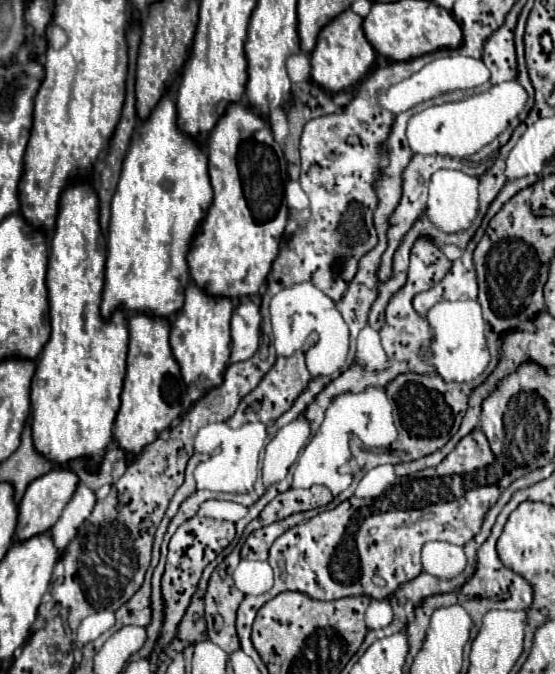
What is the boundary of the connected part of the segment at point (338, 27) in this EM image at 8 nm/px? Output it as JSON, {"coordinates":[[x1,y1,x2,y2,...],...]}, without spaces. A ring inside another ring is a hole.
{"coordinates":[[351,9,343,11,339,17,335,17,317,39,317,47,309,57,311,61,311,77,315,83,319,83,325,91,337,95,349,91,353,85,357,85,375,65,375,49,365,39,363,33,363,17,355,15]]}

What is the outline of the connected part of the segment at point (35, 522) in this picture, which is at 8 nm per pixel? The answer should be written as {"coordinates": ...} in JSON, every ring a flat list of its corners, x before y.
{"coordinates":[[57,467,57,469,49,471,47,475,35,479,35,481,27,487,27,491,25,491,25,495,23,495,21,503,19,503,19,519,17,519,15,539,17,539,17,541,21,541,21,539,31,539,33,535,41,535,41,533,45,533,45,531,51,531,51,527,53,527,53,525,57,523,57,519,61,517,65,505,71,501,75,489,77,489,77,475,75,475,73,471,61,469,61,467]]}

